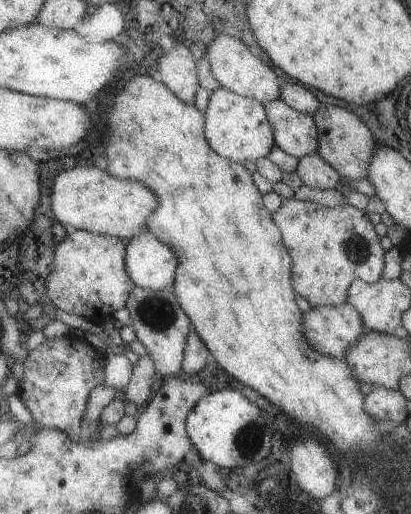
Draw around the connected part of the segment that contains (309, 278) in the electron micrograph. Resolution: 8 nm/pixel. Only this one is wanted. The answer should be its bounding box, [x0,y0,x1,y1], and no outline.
[272,197,386,307]

